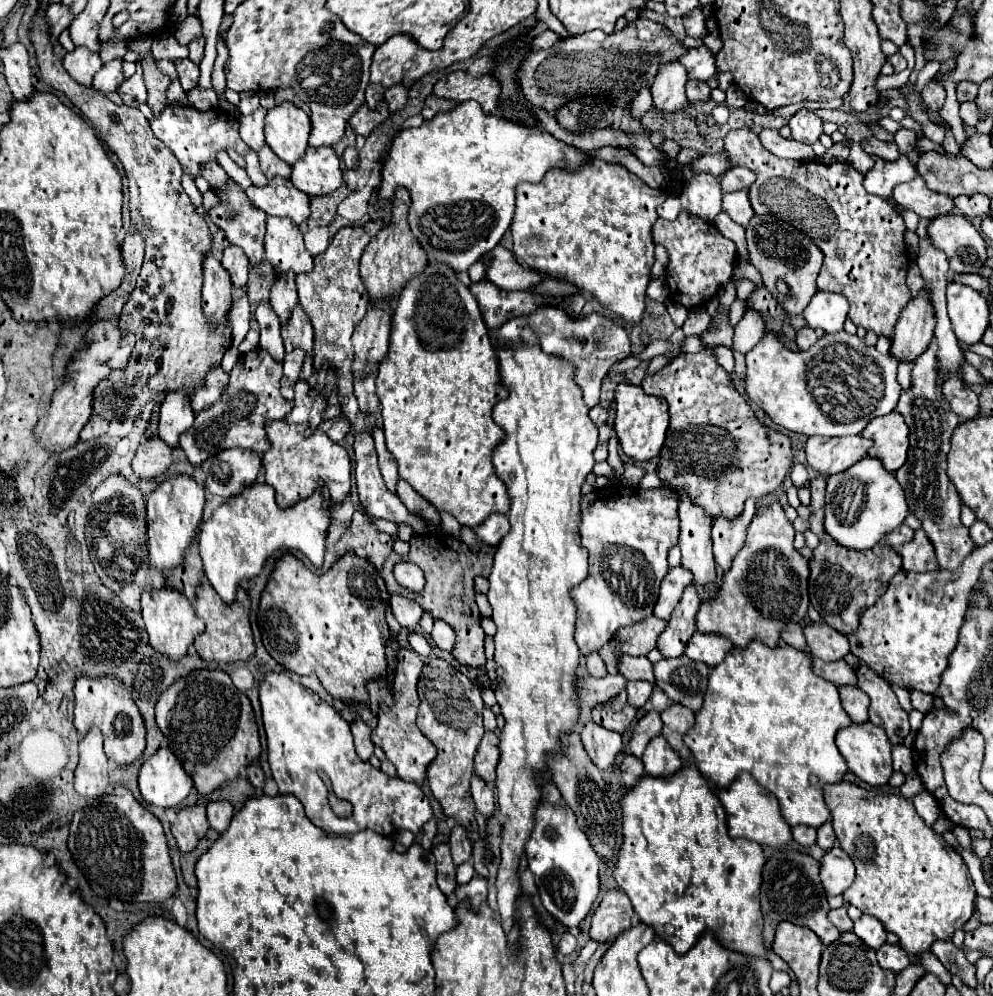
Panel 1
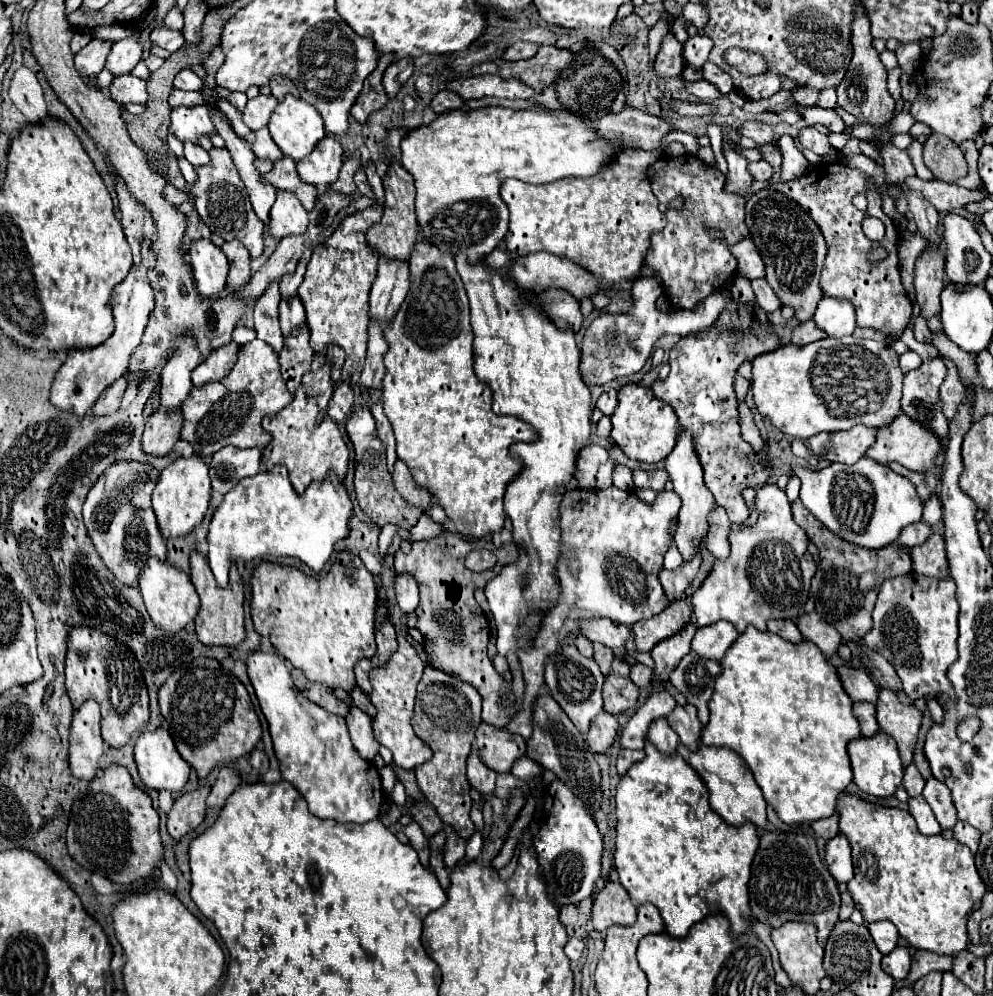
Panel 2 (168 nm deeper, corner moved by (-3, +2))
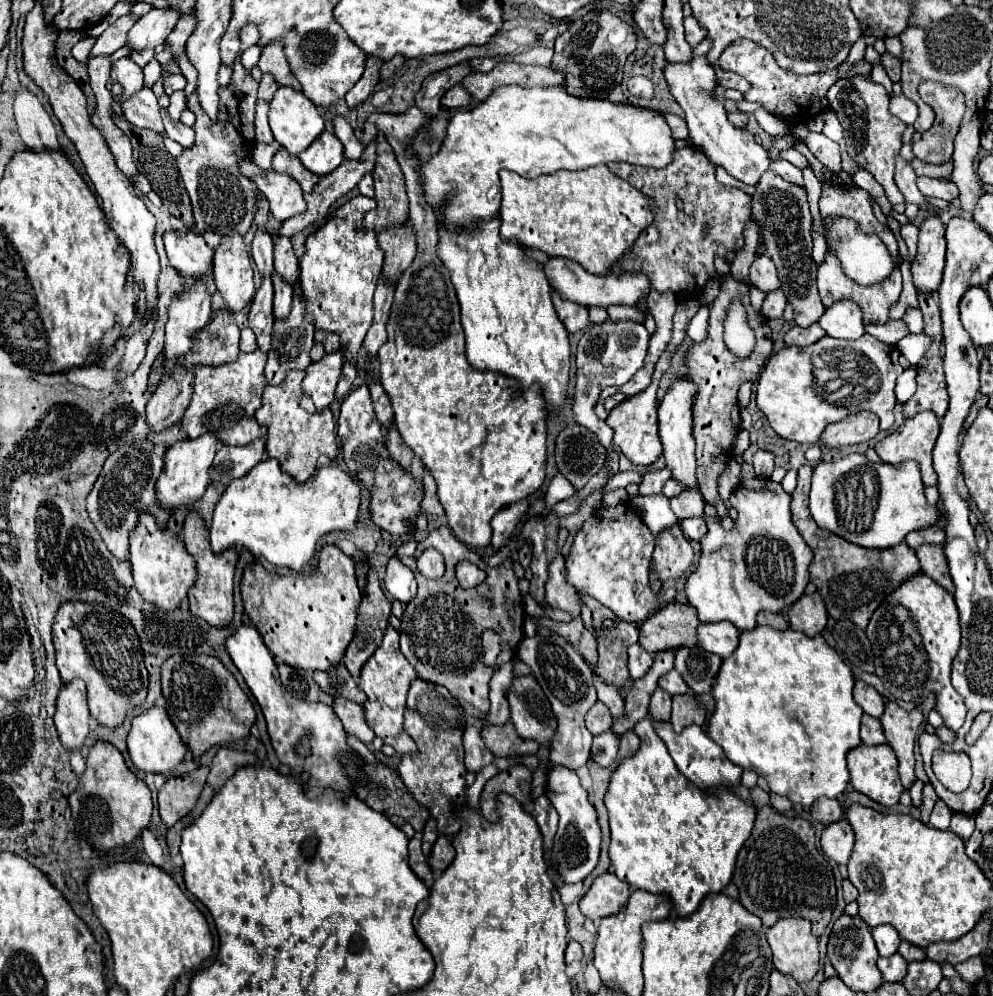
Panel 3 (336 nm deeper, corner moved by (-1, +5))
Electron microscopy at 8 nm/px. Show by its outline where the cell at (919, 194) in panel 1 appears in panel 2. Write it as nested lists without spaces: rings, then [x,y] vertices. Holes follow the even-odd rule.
[[[907,177],[905,179],[905,187],[921,191],[923,197],[925,197],[925,201],[929,201],[937,211],[961,209],[967,203],[971,203],[971,201],[977,199],[973,191],[969,191],[965,187],[959,187],[959,185],[953,185],[953,183],[939,181],[939,179],[923,181],[919,177]]]

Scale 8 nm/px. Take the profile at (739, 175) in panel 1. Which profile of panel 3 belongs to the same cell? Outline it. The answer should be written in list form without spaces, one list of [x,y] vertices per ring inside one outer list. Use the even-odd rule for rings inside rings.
[[[781,158],[773,160],[771,166],[769,166],[769,170],[773,170],[775,174],[779,174],[781,178],[785,178],[785,180],[789,180],[789,182],[793,182],[793,184],[803,186],[803,174],[801,174],[801,170],[799,170],[797,166],[789,164],[787,160],[781,160]]]

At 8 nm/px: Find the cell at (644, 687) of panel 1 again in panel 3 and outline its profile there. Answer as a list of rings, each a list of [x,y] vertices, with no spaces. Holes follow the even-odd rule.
[[[639,644],[629,646],[629,662],[627,662],[627,666],[629,666],[629,674],[631,674],[633,680],[641,678],[649,670],[651,664],[653,664],[653,654],[645,652]]]

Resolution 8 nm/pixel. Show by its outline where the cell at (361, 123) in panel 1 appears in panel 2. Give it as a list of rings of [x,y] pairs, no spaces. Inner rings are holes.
[[[391,53],[381,55],[375,71],[367,77],[367,81],[365,81],[359,97],[355,99],[355,105],[351,107],[351,117],[357,119],[359,123],[365,123],[371,111],[377,111],[377,109],[383,109],[385,107],[387,93],[385,93],[385,89],[381,85],[381,77],[383,77],[383,71],[391,63],[393,63],[393,55]]]

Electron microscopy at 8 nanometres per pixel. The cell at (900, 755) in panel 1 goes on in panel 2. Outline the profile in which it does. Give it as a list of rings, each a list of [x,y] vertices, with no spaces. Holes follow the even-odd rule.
[[[909,765],[909,767],[905,769],[905,777],[903,777],[903,787],[905,787],[907,795],[909,795],[909,797],[921,795],[923,785],[925,785],[925,779],[923,779],[921,773],[917,771],[917,767],[915,767],[915,765]]]

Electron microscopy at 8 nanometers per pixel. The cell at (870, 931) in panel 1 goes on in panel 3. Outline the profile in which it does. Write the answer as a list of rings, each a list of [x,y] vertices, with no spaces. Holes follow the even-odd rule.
[[[881,924],[877,928],[871,930],[875,942],[877,942],[877,950],[879,950],[879,956],[891,956],[897,952],[899,944],[901,944],[901,938],[897,934],[897,930],[889,924]]]

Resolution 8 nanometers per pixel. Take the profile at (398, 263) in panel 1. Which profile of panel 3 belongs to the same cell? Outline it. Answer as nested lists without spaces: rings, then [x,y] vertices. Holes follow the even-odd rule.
[[[377,134],[377,164],[373,170],[373,180],[377,208],[365,214],[363,228],[391,230],[393,226],[403,226],[409,218],[405,178],[395,152],[383,134]]]

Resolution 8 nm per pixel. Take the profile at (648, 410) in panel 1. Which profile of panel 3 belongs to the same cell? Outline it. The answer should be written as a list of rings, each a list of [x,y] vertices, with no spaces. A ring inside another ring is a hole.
[[[651,382],[651,386],[645,388],[643,392],[635,394],[635,396],[627,396],[607,416],[607,424],[615,430],[615,446],[633,464],[649,466],[663,454],[663,446],[661,446],[661,440],[659,440],[659,430],[657,430],[657,410],[659,410],[657,382]]]

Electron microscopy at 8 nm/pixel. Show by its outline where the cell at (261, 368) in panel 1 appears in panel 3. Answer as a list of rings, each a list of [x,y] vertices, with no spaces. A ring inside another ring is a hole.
[[[255,350],[255,352],[241,352],[239,358],[231,364],[215,368],[197,366],[191,404],[181,420],[181,428],[187,432],[187,436],[199,438],[201,434],[209,432],[217,436],[221,444],[231,444],[231,446],[247,446],[249,442],[263,438],[265,428],[257,424],[255,412],[261,408],[261,396],[267,386],[263,374],[265,364],[267,364],[267,354]]]

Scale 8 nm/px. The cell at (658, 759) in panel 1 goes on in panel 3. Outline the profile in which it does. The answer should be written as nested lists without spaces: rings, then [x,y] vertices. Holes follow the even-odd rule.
[[[661,688],[653,692],[651,706],[649,706],[649,718],[653,722],[669,722],[671,718],[671,698],[667,698],[667,694]]]

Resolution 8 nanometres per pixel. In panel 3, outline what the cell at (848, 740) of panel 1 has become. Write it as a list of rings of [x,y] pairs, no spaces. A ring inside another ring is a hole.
[[[861,744],[849,750],[847,766],[851,772],[851,786],[857,792],[869,796],[883,806],[893,806],[899,802],[899,796],[905,788],[899,782],[899,762],[889,744]]]

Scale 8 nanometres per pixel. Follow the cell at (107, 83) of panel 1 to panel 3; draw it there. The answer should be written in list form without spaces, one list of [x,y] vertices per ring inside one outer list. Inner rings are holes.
[[[153,8],[149,14],[139,18],[127,34],[127,44],[131,46],[131,52],[165,44],[177,20],[179,20],[179,14],[173,8],[169,10]]]

